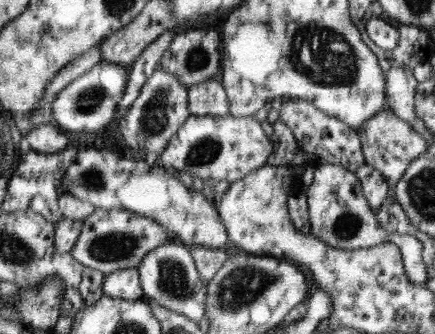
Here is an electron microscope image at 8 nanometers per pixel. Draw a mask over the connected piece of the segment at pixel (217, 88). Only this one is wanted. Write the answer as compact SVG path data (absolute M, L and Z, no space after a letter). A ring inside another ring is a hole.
M216 77L189 87L188 102L192 115L229 116L229 98L223 82Z

